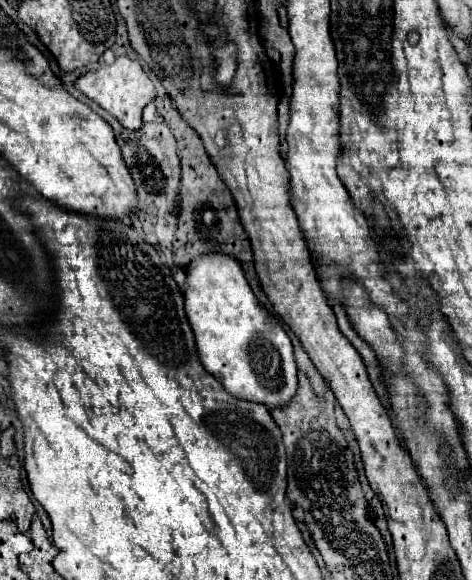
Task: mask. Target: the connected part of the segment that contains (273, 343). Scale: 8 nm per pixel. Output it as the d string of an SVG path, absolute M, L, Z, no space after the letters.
M204 256L204 260L196 260L196 264L188 268L186 276L186 314L194 330L196 350L204 368L224 386L226 392L236 398L258 402L266 408L282 408L290 404L298 388L298 368L292 352L292 342L284 328L278 324L278 320L260 306L248 280L244 278L238 260L228 260L228 256Z

